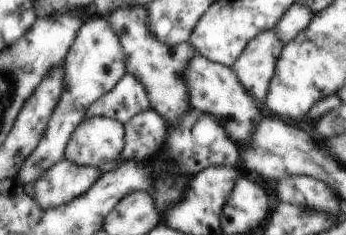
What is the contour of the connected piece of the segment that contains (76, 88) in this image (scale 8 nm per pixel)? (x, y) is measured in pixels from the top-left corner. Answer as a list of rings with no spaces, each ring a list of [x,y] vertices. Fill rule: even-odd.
[[[87,18],[77,38],[65,58],[65,72],[67,79],[67,89],[61,98],[57,108],[53,110],[53,117],[50,118],[49,126],[40,144],[34,149],[32,156],[24,162],[24,167],[18,173],[17,181],[23,185],[36,184],[36,180],[48,172],[54,164],[64,159],[66,145],[76,127],[86,116],[86,110],[98,98],[108,94],[114,85],[126,73],[124,64],[124,52],[120,46],[118,36],[114,34],[112,26],[107,18]]]

